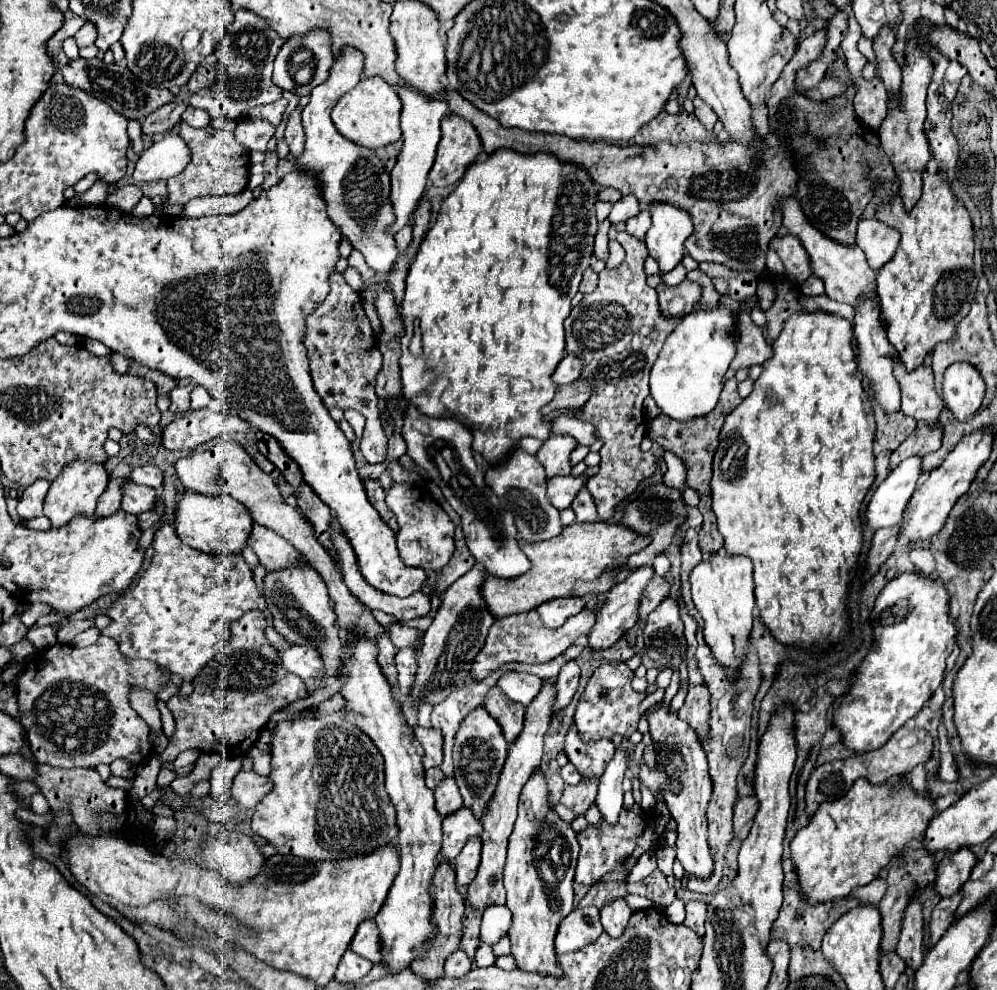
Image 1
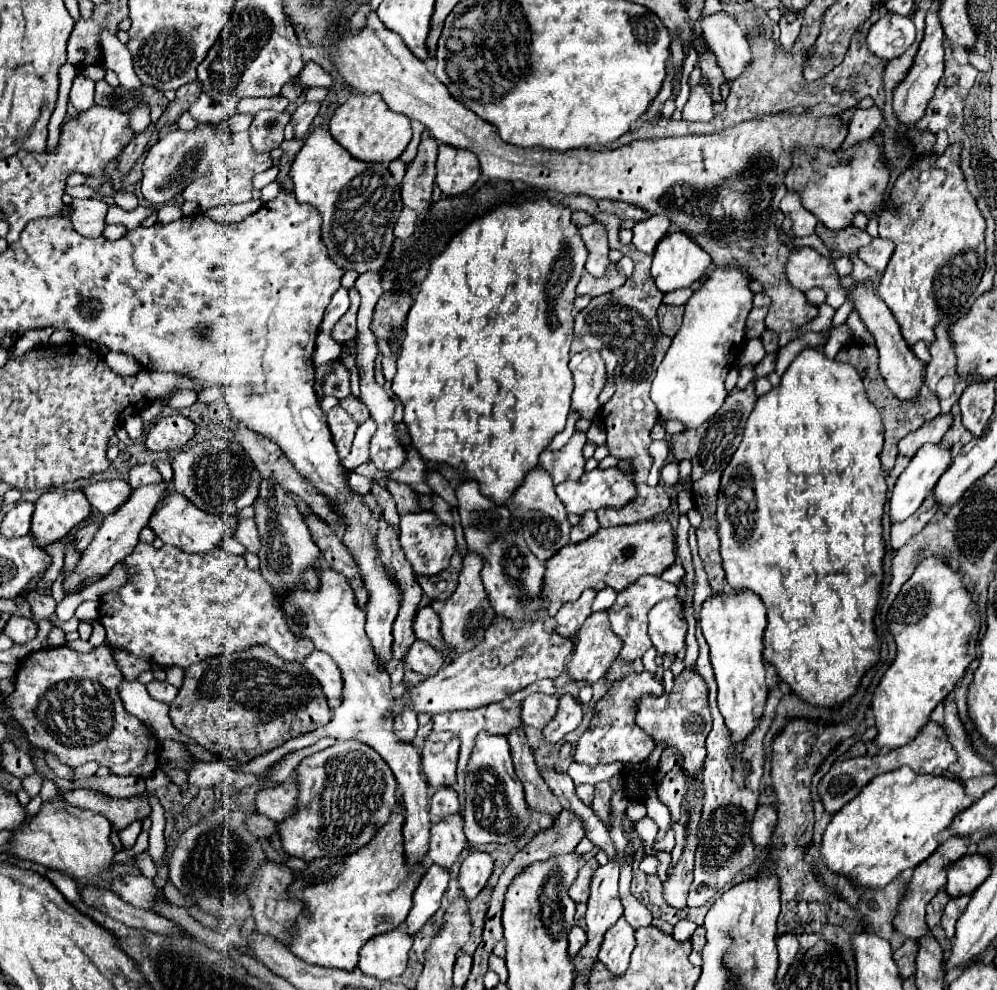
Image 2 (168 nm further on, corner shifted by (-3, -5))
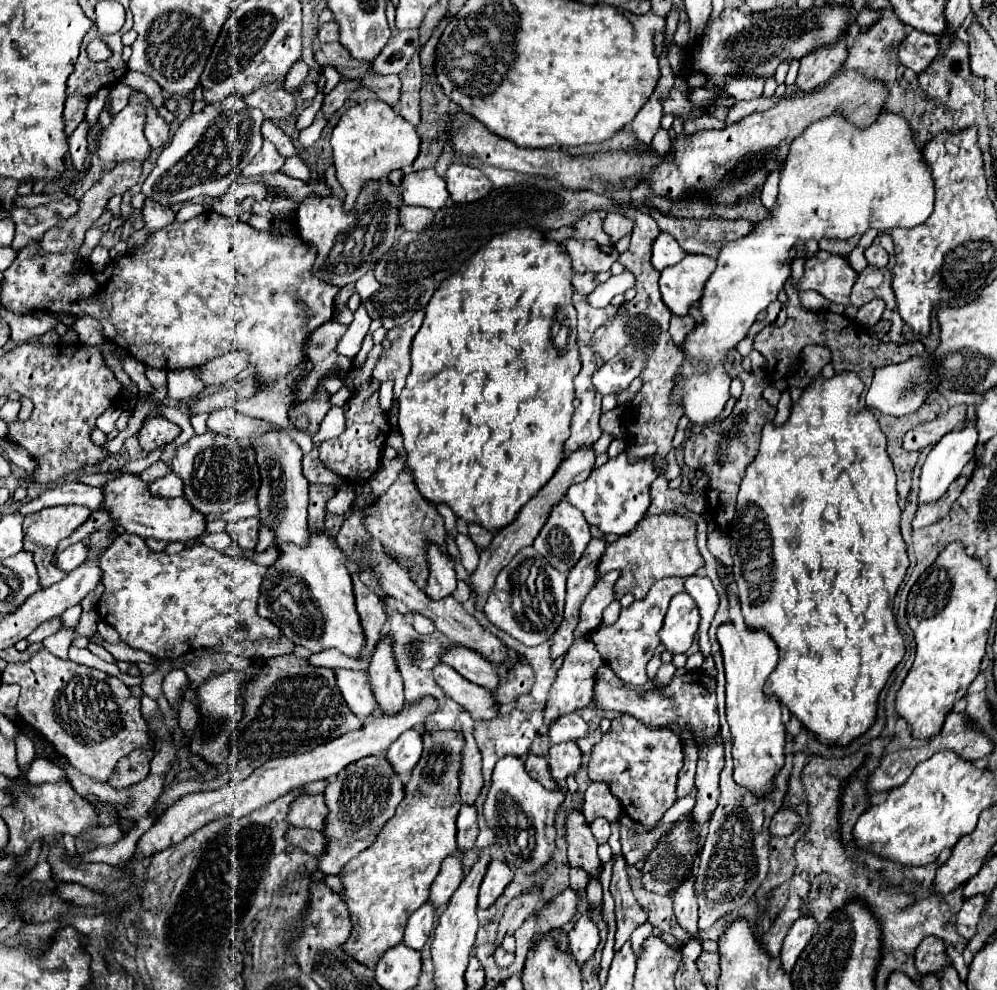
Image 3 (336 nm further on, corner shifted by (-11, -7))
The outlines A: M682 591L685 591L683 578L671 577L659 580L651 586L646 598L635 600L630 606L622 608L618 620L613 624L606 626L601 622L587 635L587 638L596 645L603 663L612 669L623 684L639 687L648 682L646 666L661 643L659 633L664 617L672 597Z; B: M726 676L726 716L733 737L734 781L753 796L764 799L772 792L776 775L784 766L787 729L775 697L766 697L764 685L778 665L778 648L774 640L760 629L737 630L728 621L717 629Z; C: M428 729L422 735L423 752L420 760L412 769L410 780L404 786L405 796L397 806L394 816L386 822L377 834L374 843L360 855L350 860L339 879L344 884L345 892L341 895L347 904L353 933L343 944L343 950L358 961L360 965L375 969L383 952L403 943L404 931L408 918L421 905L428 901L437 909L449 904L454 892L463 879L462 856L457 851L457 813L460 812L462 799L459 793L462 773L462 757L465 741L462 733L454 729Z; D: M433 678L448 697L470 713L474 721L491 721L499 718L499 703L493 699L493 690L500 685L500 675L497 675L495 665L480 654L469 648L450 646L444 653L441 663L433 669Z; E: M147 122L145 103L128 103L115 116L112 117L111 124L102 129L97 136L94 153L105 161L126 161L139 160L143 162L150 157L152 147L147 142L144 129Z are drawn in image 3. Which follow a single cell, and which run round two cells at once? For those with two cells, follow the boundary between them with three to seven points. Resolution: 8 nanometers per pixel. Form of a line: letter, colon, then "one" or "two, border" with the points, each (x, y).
A: one
B: one
C: two, border (457, 851), (442, 862), (437, 876), (429, 887), (427, 900)
D: two, border (441, 663), (447, 663), (466, 679), (487, 687), (492, 691)
E: one

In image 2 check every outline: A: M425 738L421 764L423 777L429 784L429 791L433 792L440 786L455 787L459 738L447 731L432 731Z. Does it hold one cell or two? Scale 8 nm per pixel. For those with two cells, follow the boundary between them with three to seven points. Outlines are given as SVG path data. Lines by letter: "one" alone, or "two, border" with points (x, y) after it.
A: one

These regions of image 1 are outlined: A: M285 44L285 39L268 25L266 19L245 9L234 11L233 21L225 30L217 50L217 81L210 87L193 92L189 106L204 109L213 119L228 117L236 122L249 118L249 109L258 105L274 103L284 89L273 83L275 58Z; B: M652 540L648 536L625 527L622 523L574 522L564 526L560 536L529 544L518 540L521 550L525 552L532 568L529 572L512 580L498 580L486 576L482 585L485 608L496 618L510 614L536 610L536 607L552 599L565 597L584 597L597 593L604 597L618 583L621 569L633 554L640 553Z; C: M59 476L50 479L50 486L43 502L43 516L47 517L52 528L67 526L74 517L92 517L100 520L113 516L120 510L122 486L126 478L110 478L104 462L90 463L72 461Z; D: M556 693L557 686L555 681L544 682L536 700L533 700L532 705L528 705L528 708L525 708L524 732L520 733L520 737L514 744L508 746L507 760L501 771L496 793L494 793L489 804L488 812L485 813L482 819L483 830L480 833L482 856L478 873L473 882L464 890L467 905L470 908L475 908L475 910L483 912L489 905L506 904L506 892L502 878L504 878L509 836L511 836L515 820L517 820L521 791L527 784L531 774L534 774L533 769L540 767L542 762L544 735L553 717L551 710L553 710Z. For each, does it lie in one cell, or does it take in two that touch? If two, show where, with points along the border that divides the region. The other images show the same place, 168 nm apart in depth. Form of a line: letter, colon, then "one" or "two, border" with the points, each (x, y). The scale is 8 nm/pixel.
A: one
B: one
C: two, border (110, 478), (97, 498), (93, 510), (94, 515)
D: one

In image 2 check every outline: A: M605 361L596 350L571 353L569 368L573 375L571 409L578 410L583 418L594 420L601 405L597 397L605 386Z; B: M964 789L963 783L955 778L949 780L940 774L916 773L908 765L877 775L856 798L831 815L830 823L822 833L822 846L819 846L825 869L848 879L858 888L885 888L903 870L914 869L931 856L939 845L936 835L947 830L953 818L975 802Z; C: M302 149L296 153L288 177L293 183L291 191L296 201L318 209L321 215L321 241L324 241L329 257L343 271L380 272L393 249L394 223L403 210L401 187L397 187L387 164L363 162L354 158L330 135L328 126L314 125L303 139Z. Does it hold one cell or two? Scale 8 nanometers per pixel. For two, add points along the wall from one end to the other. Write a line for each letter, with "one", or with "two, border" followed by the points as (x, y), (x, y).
A: one
B: one
C: one

